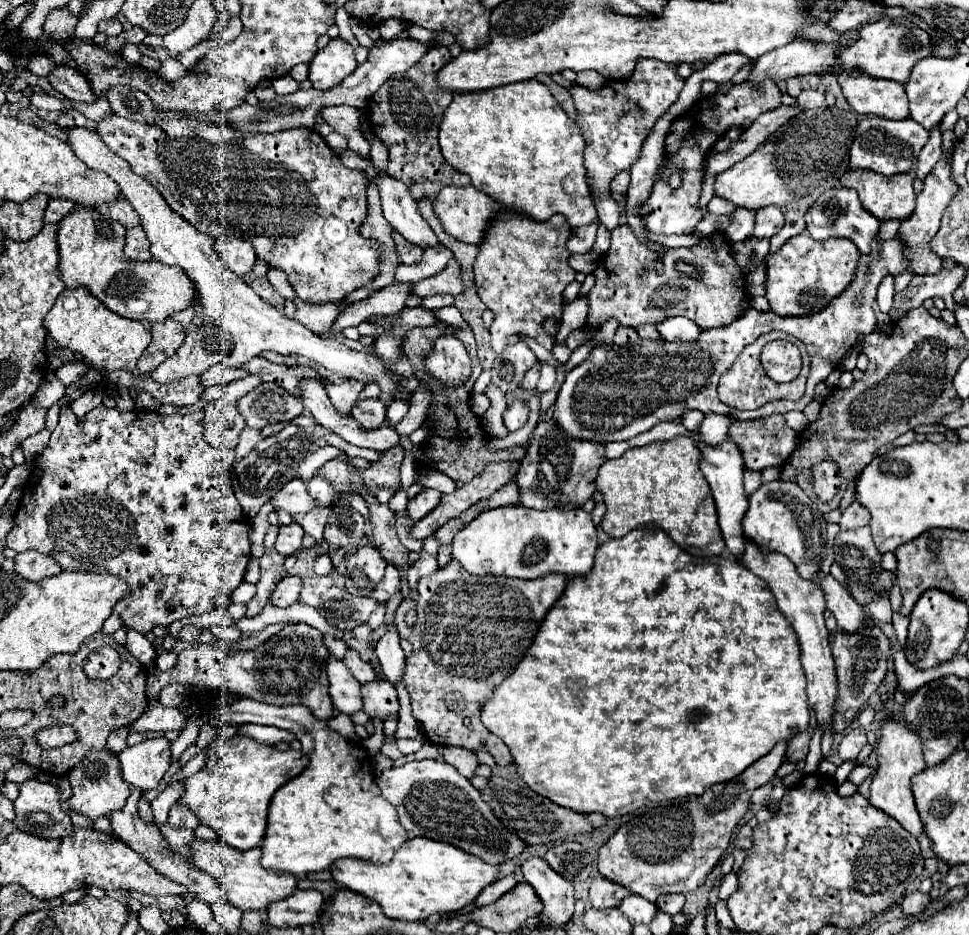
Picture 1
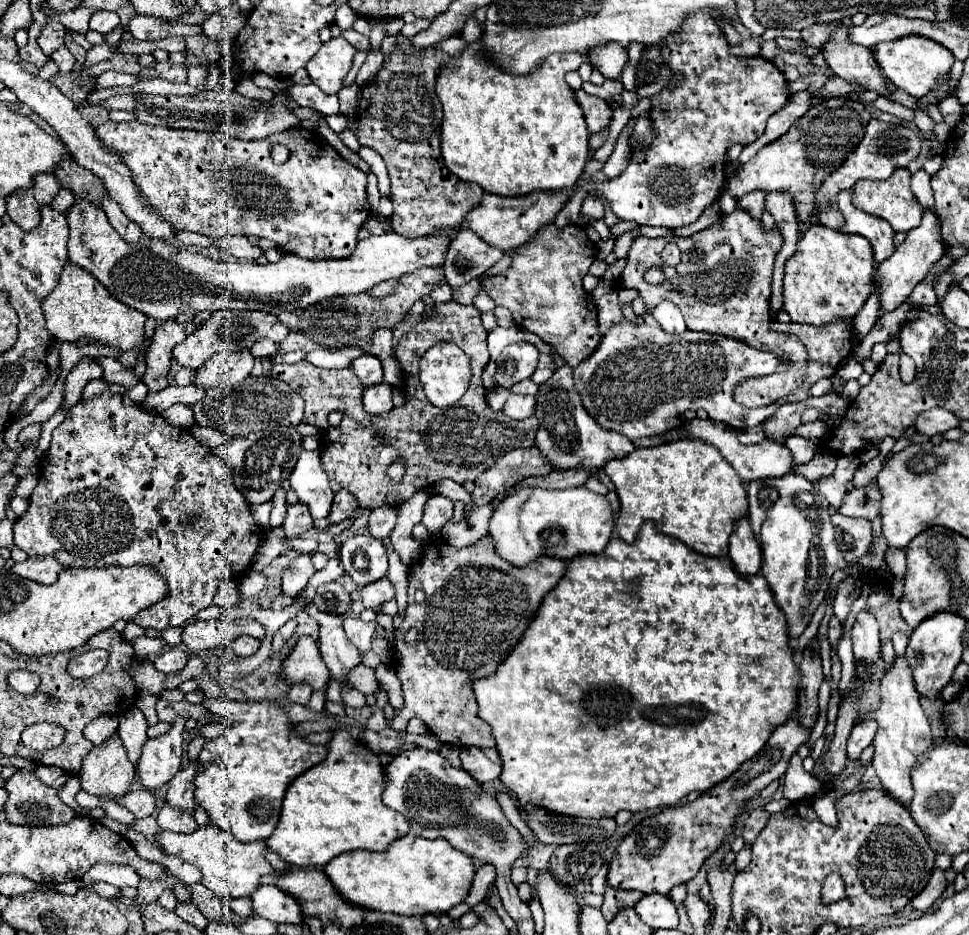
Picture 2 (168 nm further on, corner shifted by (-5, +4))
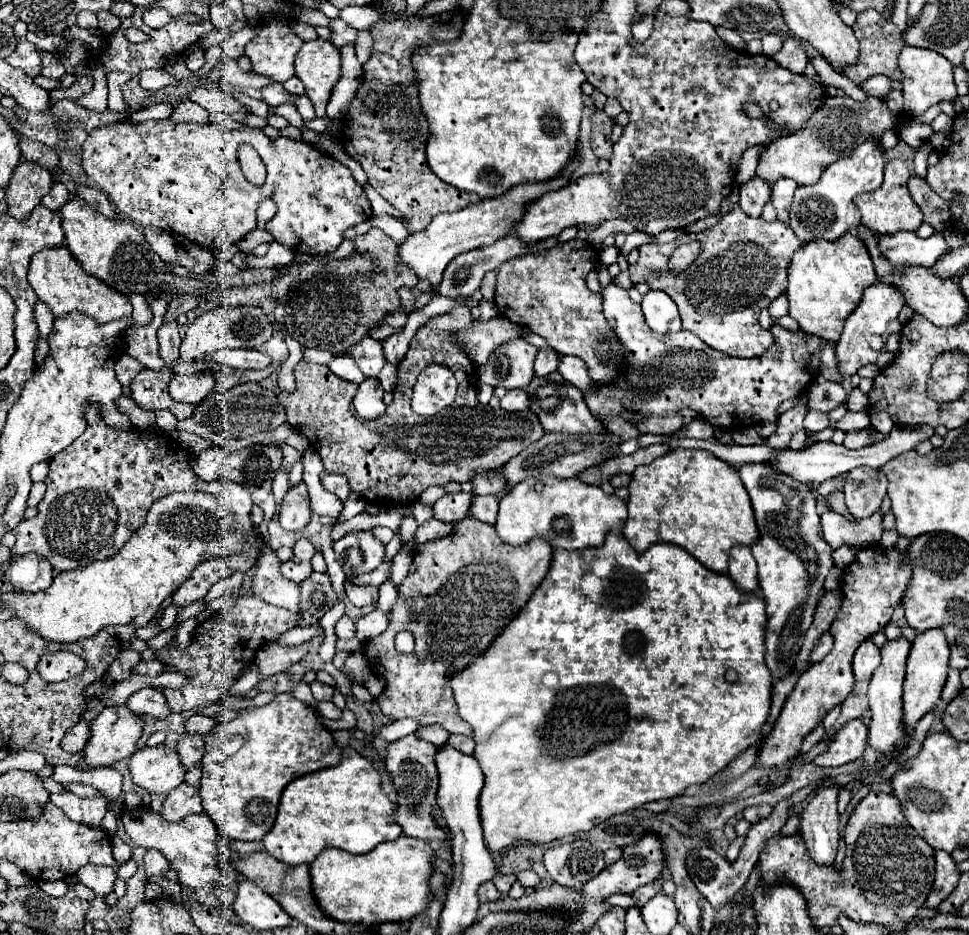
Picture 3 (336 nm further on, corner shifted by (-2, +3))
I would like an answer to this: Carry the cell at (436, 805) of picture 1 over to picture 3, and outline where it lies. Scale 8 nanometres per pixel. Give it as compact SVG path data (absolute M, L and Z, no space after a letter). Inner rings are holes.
M408 734L396 742L388 744L386 750L386 768L394 774L394 786L398 792L398 810L394 820L402 826L406 836L420 838L420 840L446 840L442 828L436 826L432 818L432 808L436 806L436 790L438 790L438 770L434 764L436 746Z

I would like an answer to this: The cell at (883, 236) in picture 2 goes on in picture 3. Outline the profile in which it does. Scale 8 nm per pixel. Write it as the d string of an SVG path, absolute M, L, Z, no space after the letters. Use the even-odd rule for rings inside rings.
M896 232L892 236L876 236L880 252L892 264L910 264L910 266L934 266L942 256L950 252L944 236L936 232L930 238L918 238L914 232Z

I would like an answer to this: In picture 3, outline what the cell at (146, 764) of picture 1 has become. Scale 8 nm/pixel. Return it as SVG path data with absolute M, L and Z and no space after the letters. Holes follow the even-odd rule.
M164 744L156 748L142 748L128 760L132 782L150 794L170 794L184 782L184 766L180 764L178 752Z

